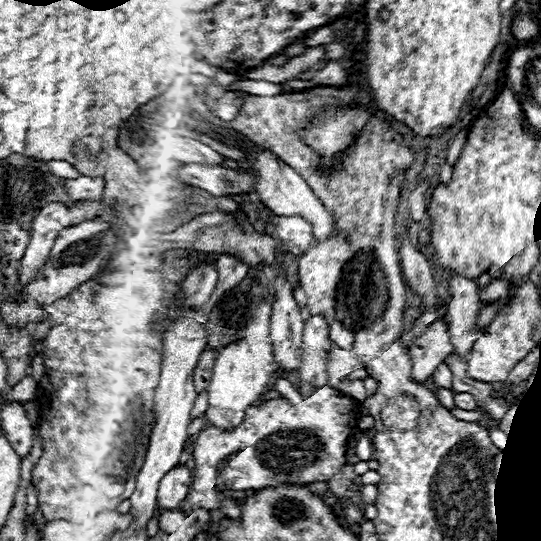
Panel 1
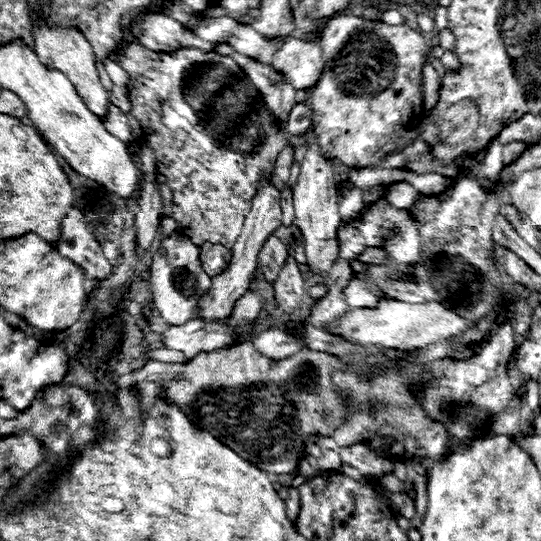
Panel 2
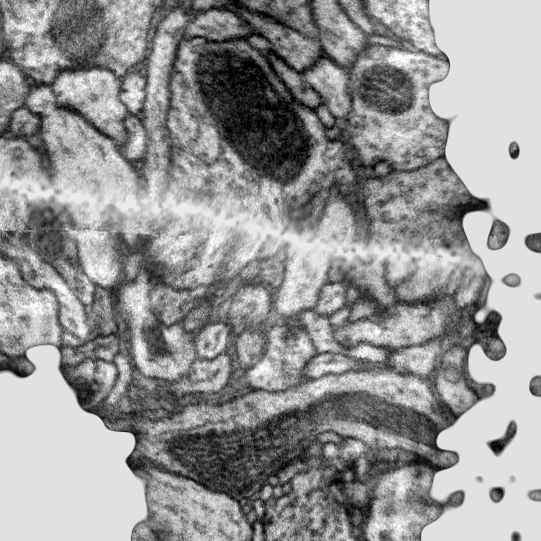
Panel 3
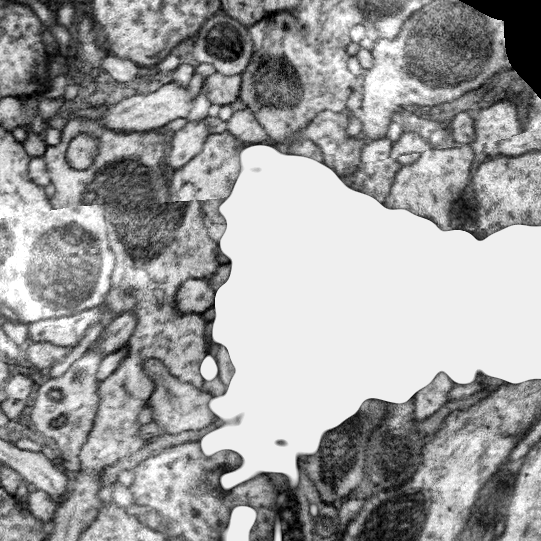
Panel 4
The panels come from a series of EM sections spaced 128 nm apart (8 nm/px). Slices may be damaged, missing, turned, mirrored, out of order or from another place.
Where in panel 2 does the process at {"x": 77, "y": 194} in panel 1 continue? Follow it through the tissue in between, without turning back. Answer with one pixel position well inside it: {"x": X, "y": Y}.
{"x": 191, "y": 338}

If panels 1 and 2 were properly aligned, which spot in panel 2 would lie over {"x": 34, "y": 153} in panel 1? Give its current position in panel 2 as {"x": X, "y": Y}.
{"x": 108, "y": 381}

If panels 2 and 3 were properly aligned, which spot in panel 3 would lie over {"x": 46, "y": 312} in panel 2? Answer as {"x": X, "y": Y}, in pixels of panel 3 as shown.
{"x": 13, "y": 338}

